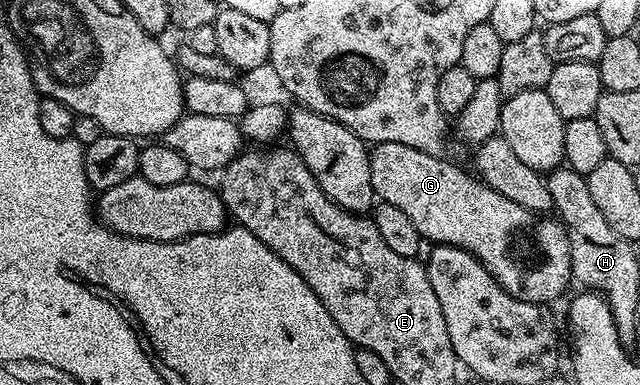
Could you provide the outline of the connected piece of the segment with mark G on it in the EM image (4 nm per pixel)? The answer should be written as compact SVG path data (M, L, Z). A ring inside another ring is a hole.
M380 141L370 150L371 155L371 182L375 188L379 201L385 203L393 203L393 207L400 209L408 219L413 222L413 227L417 227L420 238L424 242L431 241L435 245L456 245L465 251L469 251L480 261L482 265L490 271L493 279L497 279L497 283L501 283L501 287L505 287L505 291L509 295L513 295L522 301L528 301L534 305L544 307L550 306L552 302L557 301L559 297L564 296L568 292L567 284L572 284L573 278L571 275L571 248L569 247L569 235L562 221L558 219L541 219L540 214L529 211L525 207L521 207L517 203L513 203L513 199L505 199L505 195L501 195L497 191L493 191L488 187L483 180L478 176L466 173L463 169L458 169L453 162L447 161L443 157L434 157L420 149L409 147L405 143L389 143L388 141Z

